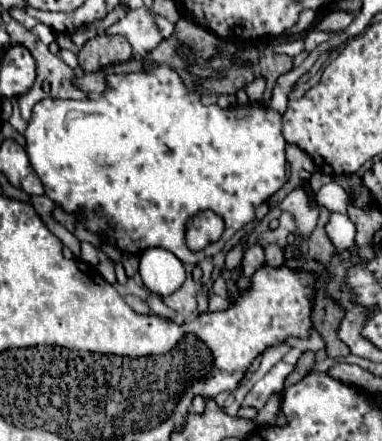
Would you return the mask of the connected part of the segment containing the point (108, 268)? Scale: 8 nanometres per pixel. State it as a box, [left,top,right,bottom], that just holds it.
[97,257,115,283]

